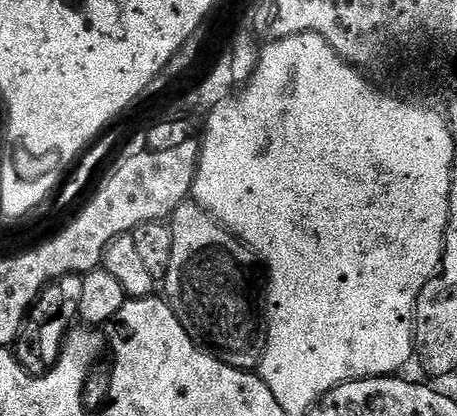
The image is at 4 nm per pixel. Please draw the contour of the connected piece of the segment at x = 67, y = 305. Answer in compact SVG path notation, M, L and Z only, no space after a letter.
M69 273L67 277L51 281L44 287L41 295L34 300L34 305L26 315L26 322L22 324L22 330L18 333L16 342L17 359L28 372L41 375L57 365L66 344L66 334L72 325L70 320L78 317L83 287L82 277L77 273Z

